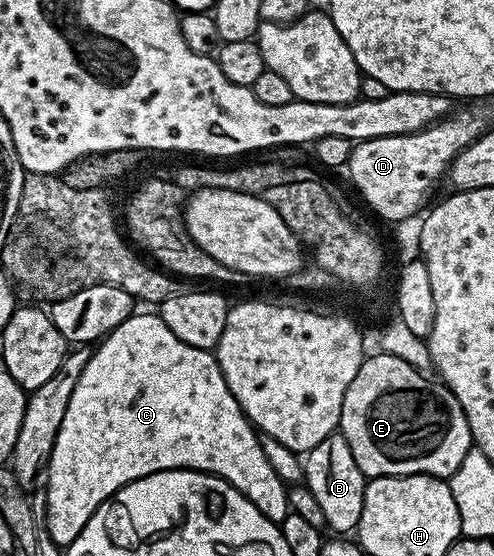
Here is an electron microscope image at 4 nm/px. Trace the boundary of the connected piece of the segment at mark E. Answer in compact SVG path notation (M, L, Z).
M391 354L366 356L355 374L355 382L347 386L341 407L339 434L351 446L355 462L366 478L374 476L439 476L448 478L463 466L469 449L474 447L471 426L463 414L463 406L444 383L432 384L426 373Z

